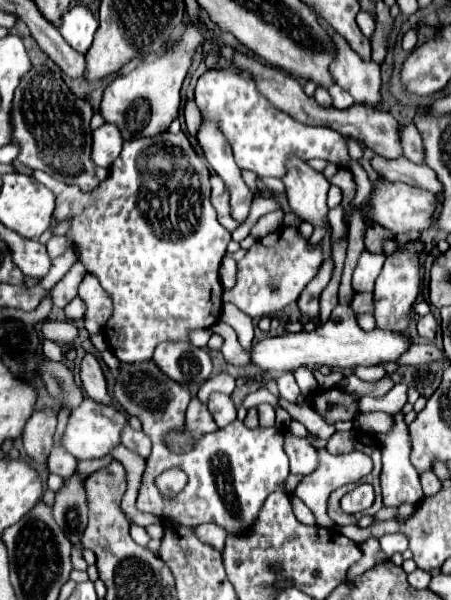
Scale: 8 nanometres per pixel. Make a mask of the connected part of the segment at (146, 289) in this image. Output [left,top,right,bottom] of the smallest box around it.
[33,134,231,364]

